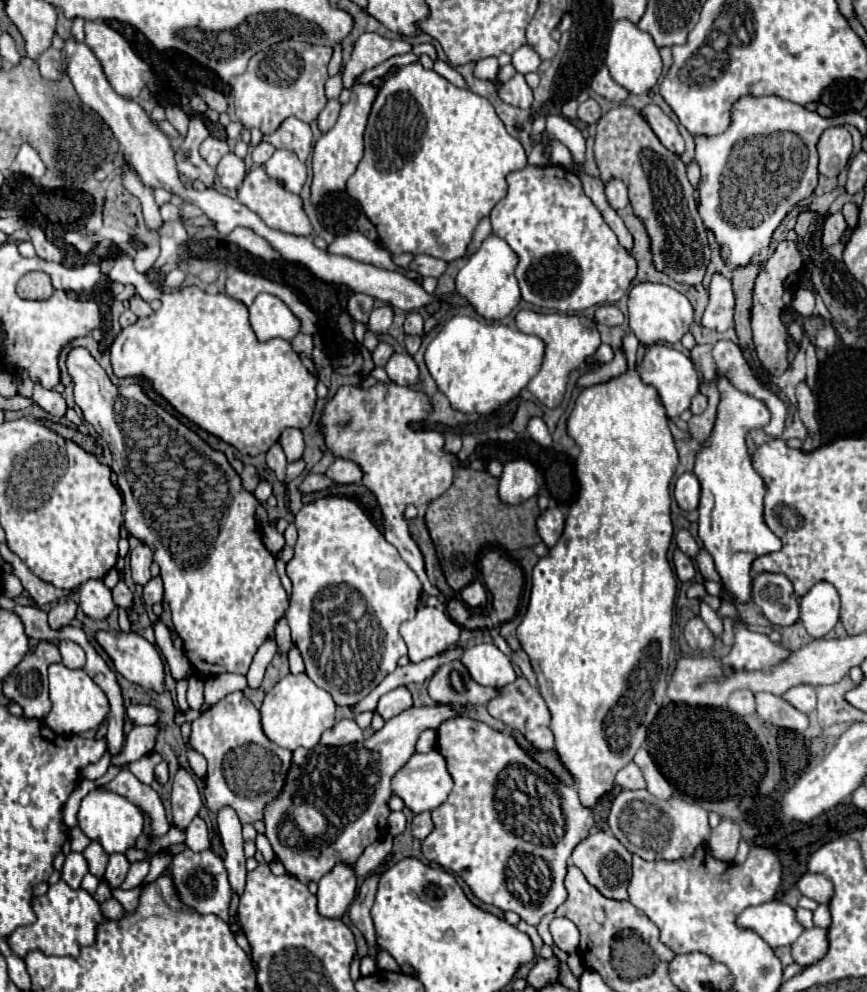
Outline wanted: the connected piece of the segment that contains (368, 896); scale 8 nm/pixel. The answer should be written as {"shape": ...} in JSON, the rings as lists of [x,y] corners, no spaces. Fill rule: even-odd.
{"shape":[[[378,877],[366,879],[358,889],[358,895],[356,895],[354,903],[350,905],[350,919],[362,931],[362,935],[366,937],[368,955],[374,961],[376,961],[376,953],[378,953],[378,937],[376,937],[376,931],[374,931],[374,925],[372,925],[372,919],[370,919],[370,909],[374,905],[376,885],[378,885]]]}

